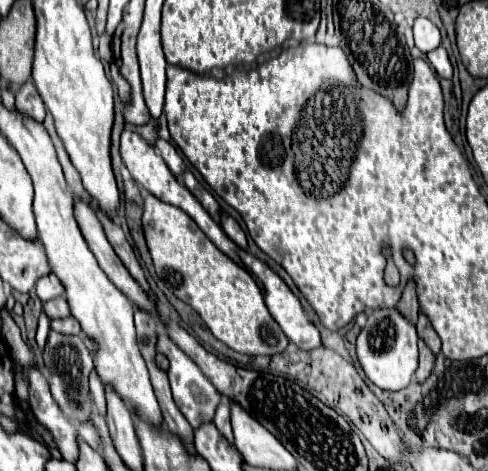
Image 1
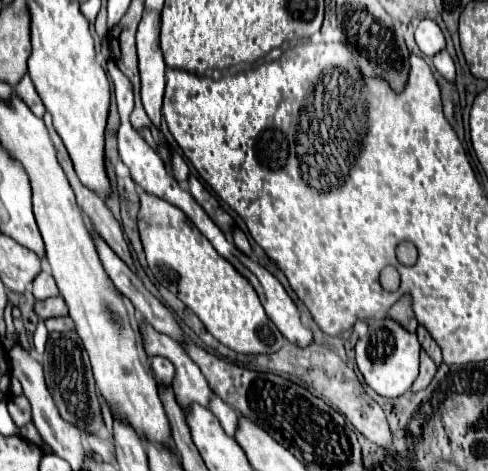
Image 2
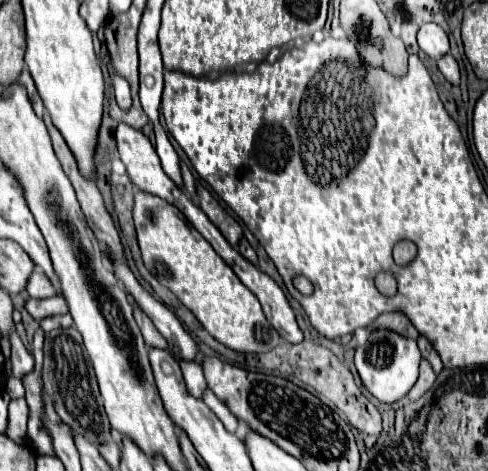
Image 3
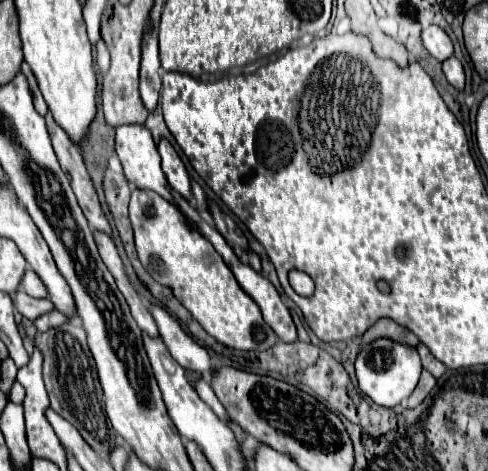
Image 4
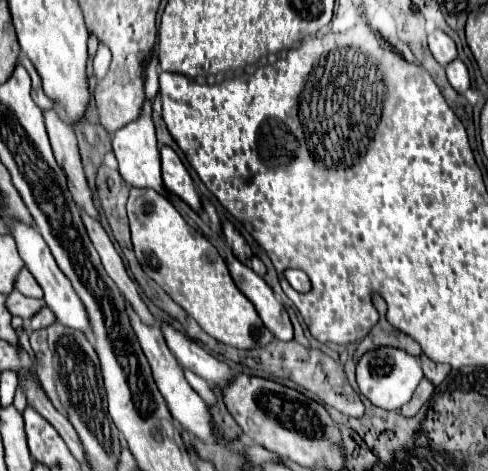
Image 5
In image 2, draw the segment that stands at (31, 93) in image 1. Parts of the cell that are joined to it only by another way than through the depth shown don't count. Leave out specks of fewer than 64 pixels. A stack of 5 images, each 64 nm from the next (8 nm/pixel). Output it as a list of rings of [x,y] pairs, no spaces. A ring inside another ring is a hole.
[[[28,74],[16,84],[14,92],[28,104],[28,108],[30,108],[38,118],[44,116],[44,104],[42,104],[42,100],[40,100],[40,96],[38,96],[38,92],[36,92],[36,88],[34,88],[34,84],[32,84],[32,80],[30,80]]]

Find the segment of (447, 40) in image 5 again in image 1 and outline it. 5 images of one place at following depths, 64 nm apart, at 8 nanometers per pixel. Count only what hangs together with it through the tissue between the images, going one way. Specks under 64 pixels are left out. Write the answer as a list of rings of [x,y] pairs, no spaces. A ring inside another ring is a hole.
[[[418,18],[414,22],[414,40],[416,40],[416,48],[424,54],[436,50],[442,44],[440,30],[428,18]]]

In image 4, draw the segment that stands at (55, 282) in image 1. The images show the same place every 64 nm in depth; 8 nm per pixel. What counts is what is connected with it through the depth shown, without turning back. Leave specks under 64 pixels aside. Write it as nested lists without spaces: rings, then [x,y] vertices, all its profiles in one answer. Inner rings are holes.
[[[26,268],[24,276],[22,276],[22,290],[32,298],[46,298],[46,294],[48,294],[42,280],[36,276],[36,272],[32,272],[32,268]]]

